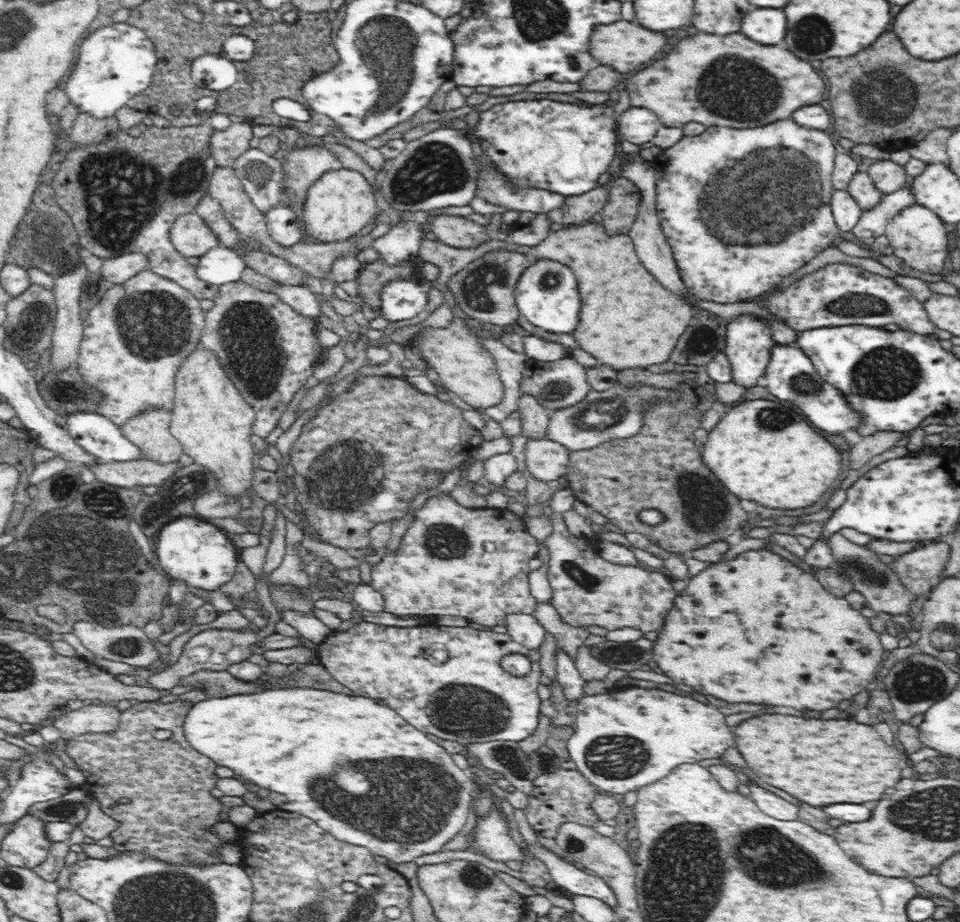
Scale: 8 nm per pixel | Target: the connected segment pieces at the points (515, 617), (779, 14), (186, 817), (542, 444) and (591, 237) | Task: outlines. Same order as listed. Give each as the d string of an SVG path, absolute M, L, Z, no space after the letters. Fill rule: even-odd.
M508 614L506 616L506 628L509 635L522 646L530 650L536 650L542 646L547 634L546 629L538 624L533 614Z
M756 8L742 20L742 34L760 44L780 44L786 34L786 16L782 10Z
M150 701L150 704L152 716L144 722L140 722L140 714L136 712L140 706L133 705L121 712L119 727L115 731L81 734L65 741L63 750L66 756L85 776L79 787L88 796L99 800L107 816L122 822L120 828L116 827L109 834L114 846L112 851L136 850L146 858L163 860L166 864L191 864L194 867L220 864L222 860L216 850L227 843L208 829L218 824L220 812L225 810L212 795L219 779L214 774L217 764L194 749L183 731L183 722L193 703L178 701L178 708L170 706L172 702ZM156 730L178 732L172 732L171 738L166 740L166 736L156 738ZM124 816L130 816L130 820L124 820Z
M530 440L525 446L526 471L533 475L532 480L550 482L567 475L570 451L562 444L552 440Z
M587 221L582 223L582 226L576 225L572 228L555 228L538 246L520 246L507 240L492 238L474 248L451 247L427 237L421 239L418 249L423 261L438 267L438 278L432 280L431 284L443 295L450 276L454 276L487 252L516 251L530 258L545 258L567 266L578 280L582 298L580 324L574 332L574 338L578 340L578 344L582 344L588 354L612 366L614 370L638 366L648 369L646 366L650 364L666 362L678 338L692 320L692 308L678 296L664 290L662 284L652 278L652 274L640 264L632 240L626 235L609 236L604 226L594 222ZM620 238L624 238L624 244L618 244Z

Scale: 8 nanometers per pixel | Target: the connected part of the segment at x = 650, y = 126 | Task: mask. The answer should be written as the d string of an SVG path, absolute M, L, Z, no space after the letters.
M631 106L626 112L622 112L617 130L628 142L645 146L651 144L651 140L662 126L663 124L651 110Z

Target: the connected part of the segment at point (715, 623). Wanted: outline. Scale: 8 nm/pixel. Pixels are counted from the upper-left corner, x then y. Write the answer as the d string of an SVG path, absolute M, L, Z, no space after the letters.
M768 549L749 550L740 553L732 560L719 561L707 566L696 576L686 579L686 588L674 599L674 606L666 613L663 626L658 631L657 640L653 642L652 656L662 674L672 679L675 684L692 686L700 694L708 694L720 698L724 702L740 704L766 704L766 706L790 706L794 710L828 710L836 708L839 702L856 696L868 686L877 674L877 668L887 654L882 643L880 633L870 627L870 622L859 610L852 609L843 597L835 597L822 587L816 576L802 570L788 559L768 551Z

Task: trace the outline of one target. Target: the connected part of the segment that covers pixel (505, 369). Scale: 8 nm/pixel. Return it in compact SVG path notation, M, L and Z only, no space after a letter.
M481 337L480 341L483 347L495 358L499 376L504 386L502 402L492 406L492 408L486 408L484 412L490 419L502 423L509 415L519 409L520 381L525 376L530 358L525 352L511 351L502 341L495 338Z

